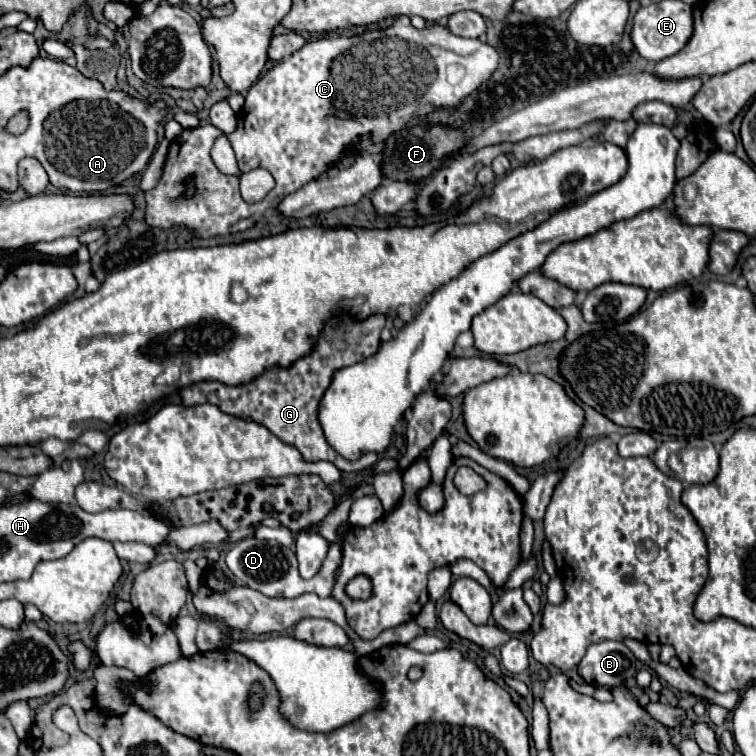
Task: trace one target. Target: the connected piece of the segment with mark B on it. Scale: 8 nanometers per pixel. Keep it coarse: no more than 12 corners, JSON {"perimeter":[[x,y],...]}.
{"perimeter":[[596,642],[578,664],[594,686],[614,688],[636,676],[624,642]]}

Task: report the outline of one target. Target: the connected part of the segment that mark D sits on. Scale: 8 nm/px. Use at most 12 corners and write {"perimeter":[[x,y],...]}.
{"perimeter":[[248,536],[226,552],[242,586],[264,596],[326,598],[342,551],[331,546],[320,572],[304,580],[296,554]]}

